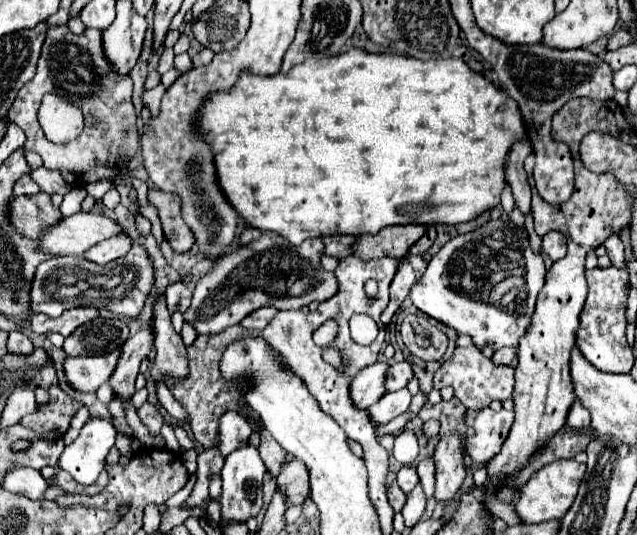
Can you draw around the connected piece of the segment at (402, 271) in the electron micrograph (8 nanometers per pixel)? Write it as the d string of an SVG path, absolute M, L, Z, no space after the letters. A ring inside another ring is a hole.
M403 256L403 258L399 258L399 266L397 266L397 272L395 272L393 282L391 282L391 288L389 288L391 290L389 306L381 314L381 322L383 324L389 324L391 322L391 316L401 306L401 302L407 298L409 288L413 286L413 282L415 282L415 272L413 272L407 256Z

